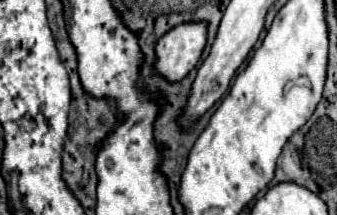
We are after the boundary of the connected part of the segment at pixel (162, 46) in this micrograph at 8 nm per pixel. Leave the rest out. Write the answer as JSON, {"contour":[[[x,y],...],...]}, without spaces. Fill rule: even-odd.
{"contour":[[[180,24],[156,44],[156,74],[166,82],[180,82],[198,64],[206,46],[206,26]]]}

